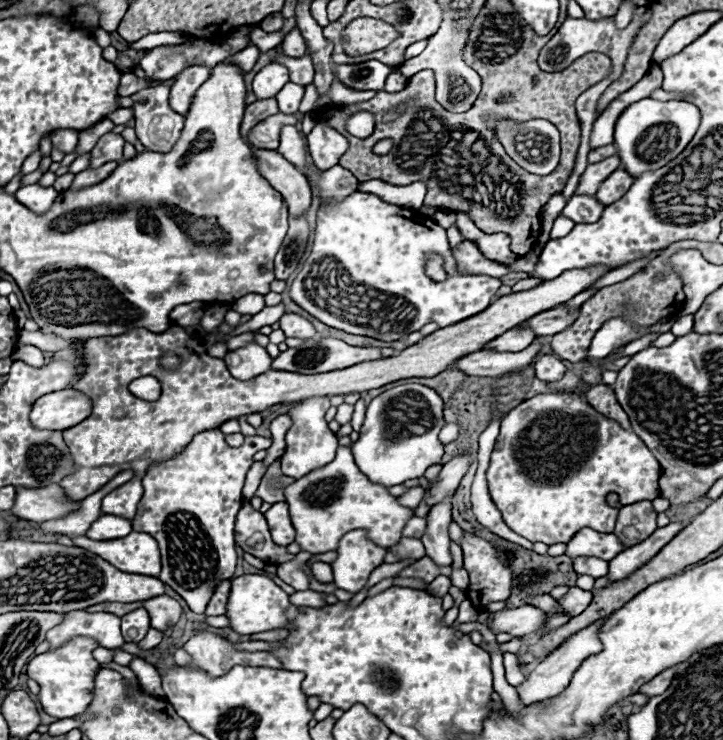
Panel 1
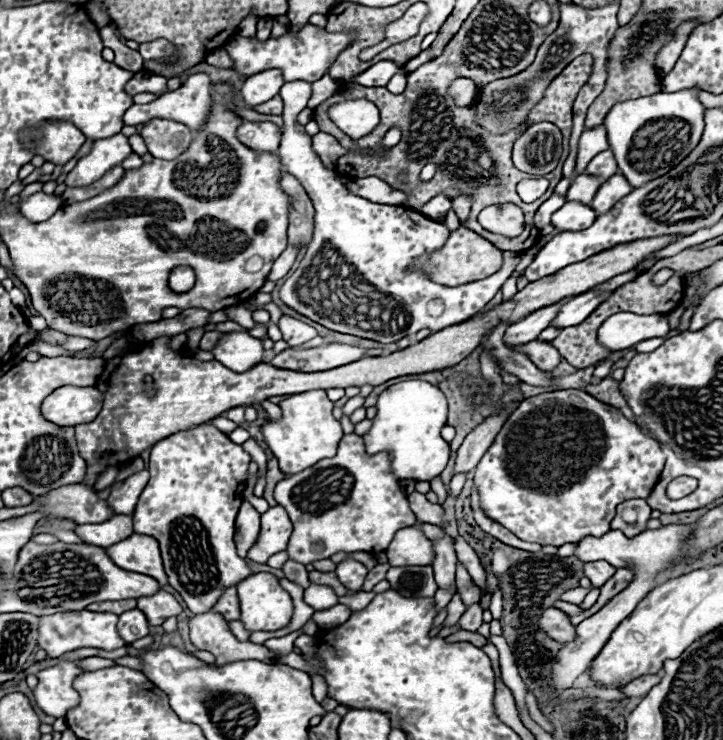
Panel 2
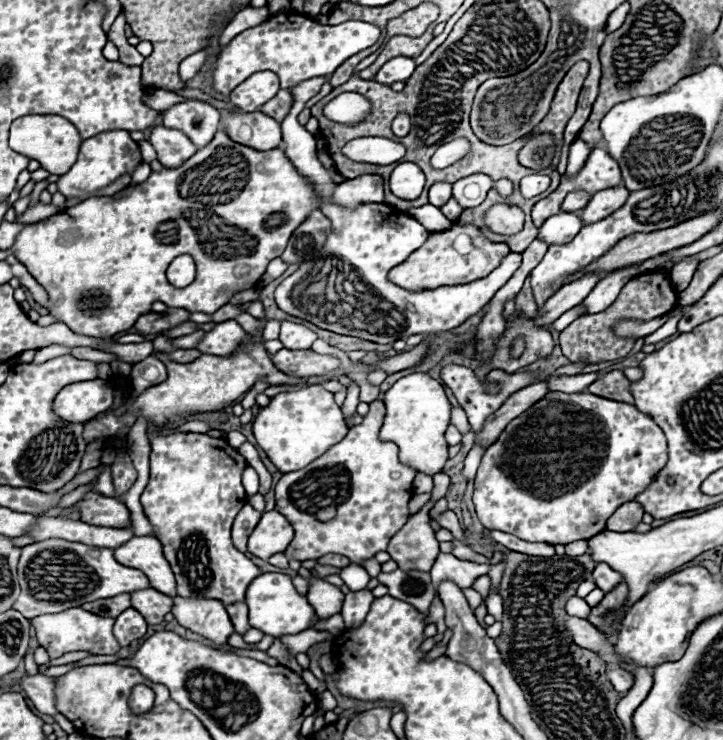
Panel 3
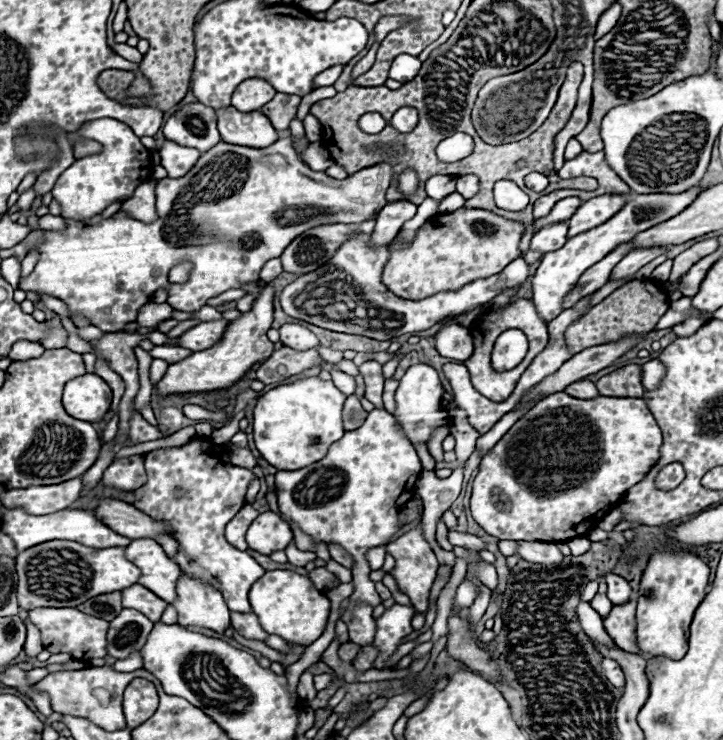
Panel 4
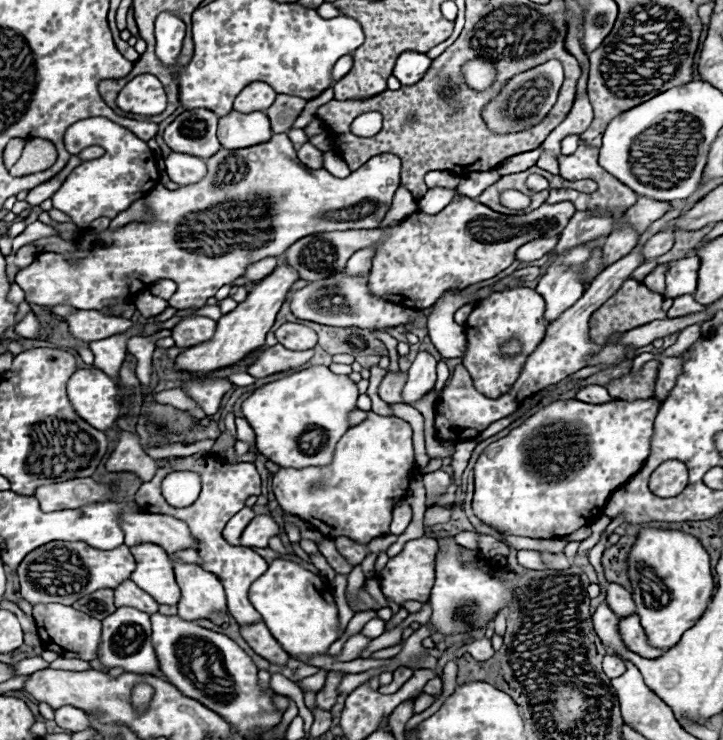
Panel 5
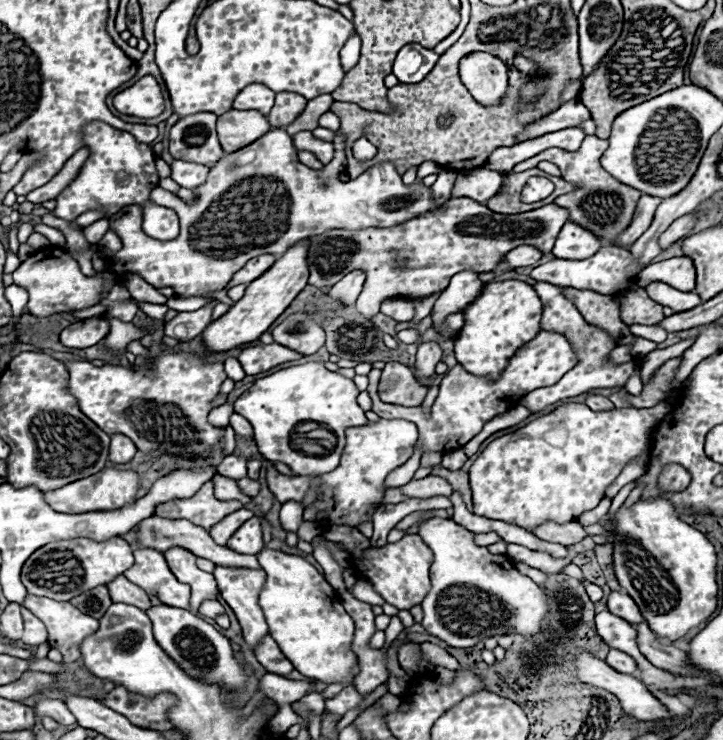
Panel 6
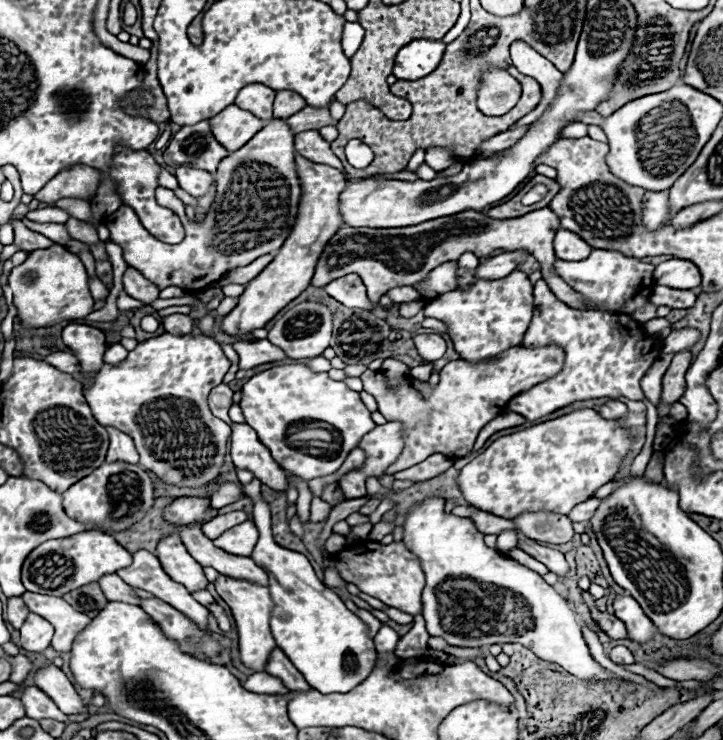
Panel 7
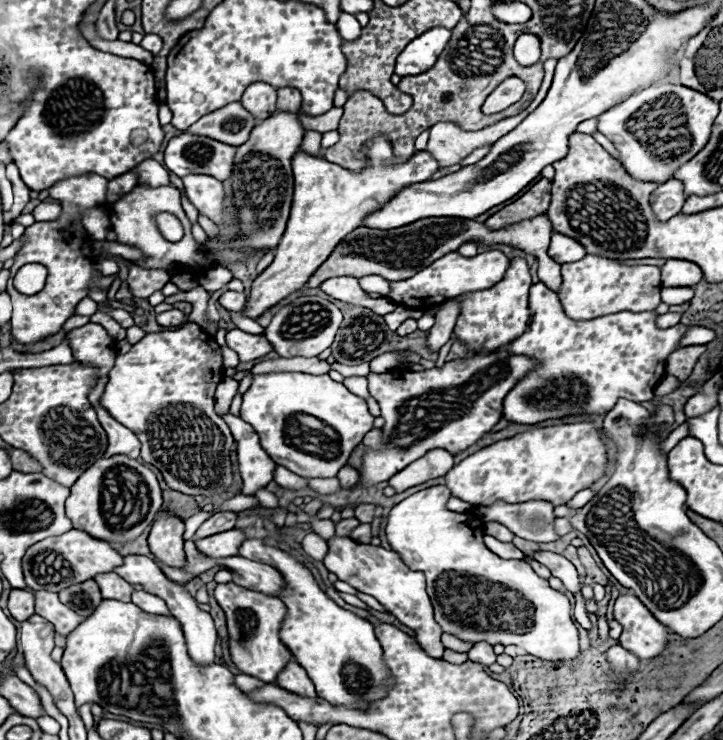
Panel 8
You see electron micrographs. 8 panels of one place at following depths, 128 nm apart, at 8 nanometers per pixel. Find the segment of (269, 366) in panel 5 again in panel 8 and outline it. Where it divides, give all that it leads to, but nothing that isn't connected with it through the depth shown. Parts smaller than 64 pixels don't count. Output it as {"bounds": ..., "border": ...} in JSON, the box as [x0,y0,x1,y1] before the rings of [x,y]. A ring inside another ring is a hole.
{"bounds":[226,328,274,362],"border":[[[234,328],[226,334],[226,342],[228,342],[228,348],[232,348],[240,356],[240,362],[250,362],[250,360],[264,358],[268,352],[274,350],[272,344],[264,336],[246,334],[238,328]]]}

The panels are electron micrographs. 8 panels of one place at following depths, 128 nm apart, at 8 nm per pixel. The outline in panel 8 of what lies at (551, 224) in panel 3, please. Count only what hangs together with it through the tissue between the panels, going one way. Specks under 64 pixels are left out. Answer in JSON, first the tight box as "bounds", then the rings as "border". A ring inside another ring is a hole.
{"bounds":[388,250,510,310],"border":[[[500,250],[482,252],[474,258],[464,258],[458,252],[450,252],[442,258],[438,258],[436,262],[432,262],[428,268],[414,274],[412,278],[392,282],[390,284],[392,292],[388,298],[400,306],[408,306],[412,310],[422,310],[422,306],[428,308],[434,304],[442,304],[454,296],[464,294],[464,292],[476,292],[476,290],[492,288],[494,284],[498,284],[504,278],[504,272],[508,266],[510,266],[510,258]]]}

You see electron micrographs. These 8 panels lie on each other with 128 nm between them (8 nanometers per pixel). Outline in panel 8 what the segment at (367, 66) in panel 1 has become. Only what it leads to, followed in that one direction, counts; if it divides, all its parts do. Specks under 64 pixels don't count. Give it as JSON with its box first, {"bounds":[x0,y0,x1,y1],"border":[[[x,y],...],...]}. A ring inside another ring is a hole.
{"bounds":[396,28,450,78],"border":[[[432,28],[420,34],[400,52],[396,62],[396,74],[404,78],[430,70],[448,40],[450,40],[450,30],[446,28]]]}

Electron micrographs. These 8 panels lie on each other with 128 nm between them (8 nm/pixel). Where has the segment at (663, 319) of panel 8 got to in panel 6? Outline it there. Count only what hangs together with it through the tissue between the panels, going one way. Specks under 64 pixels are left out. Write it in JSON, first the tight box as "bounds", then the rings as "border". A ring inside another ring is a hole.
{"bounds":[609,346,630,364],"border":[[[617,346],[615,347],[610,355],[609,360],[612,363],[620,364],[630,360],[630,346]]]}

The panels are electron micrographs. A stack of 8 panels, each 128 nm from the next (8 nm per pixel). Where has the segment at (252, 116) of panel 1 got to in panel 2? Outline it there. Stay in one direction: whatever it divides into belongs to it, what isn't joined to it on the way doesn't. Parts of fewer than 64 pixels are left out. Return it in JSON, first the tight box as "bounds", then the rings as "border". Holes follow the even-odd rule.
{"bounds":[252,96,282,114],"border":[[[274,96],[270,102],[264,102],[262,106],[254,106],[252,110],[260,112],[260,114],[282,114],[282,100],[280,100],[280,96]]]}

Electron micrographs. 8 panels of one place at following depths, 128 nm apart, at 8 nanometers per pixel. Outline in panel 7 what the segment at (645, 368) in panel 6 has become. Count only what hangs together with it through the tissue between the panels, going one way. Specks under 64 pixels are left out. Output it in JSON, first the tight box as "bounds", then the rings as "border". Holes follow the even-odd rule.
{"bounds":[642,352,674,406],"border":[[[662,352],[658,362],[654,362],[654,366],[650,366],[650,370],[642,378],[642,390],[644,390],[646,398],[656,406],[660,404],[658,398],[660,398],[660,390],[662,390],[662,376],[664,376],[666,368],[670,366],[670,358],[674,358],[674,354]]]}

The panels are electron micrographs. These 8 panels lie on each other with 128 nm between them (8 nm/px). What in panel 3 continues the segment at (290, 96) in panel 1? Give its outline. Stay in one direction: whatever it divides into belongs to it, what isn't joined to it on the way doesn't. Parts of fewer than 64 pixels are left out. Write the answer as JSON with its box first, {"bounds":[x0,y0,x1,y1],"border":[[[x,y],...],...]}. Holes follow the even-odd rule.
{"bounds":[276,76,522,344],"border":[[[324,76],[310,78],[290,90],[294,102],[288,116],[282,120],[282,150],[298,174],[302,174],[314,186],[314,192],[320,196],[320,210],[326,218],[330,218],[332,230],[320,250],[320,260],[304,262],[276,288],[278,308],[324,330],[350,334],[378,344],[392,344],[412,334],[436,334],[460,326],[470,316],[480,312],[492,300],[492,296],[512,278],[522,262],[522,254],[510,252],[490,276],[464,286],[440,286],[434,290],[426,288],[412,292],[388,282],[388,272],[404,262],[418,246],[422,246],[422,242],[426,242],[432,232],[426,230],[416,218],[388,204],[362,204],[354,210],[346,210],[344,206],[332,202],[330,194],[336,186],[332,180],[332,170],[326,170],[318,162],[314,136],[302,124],[298,124],[298,114],[304,110],[304,104],[320,92],[320,86],[324,82]],[[348,296],[350,300],[354,298],[354,306],[348,302]]]}

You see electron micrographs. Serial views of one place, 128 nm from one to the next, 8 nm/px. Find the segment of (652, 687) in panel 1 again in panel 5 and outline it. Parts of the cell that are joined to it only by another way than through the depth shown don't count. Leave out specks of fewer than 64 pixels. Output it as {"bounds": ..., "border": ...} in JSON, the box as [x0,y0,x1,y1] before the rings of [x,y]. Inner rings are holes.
{"bounds":[604,654,626,678],"border":[[[610,654],[604,656],[604,674],[606,674],[608,678],[618,678],[618,676],[622,676],[624,672],[626,672],[626,666],[624,666],[624,662],[622,662],[620,658],[610,656]]]}

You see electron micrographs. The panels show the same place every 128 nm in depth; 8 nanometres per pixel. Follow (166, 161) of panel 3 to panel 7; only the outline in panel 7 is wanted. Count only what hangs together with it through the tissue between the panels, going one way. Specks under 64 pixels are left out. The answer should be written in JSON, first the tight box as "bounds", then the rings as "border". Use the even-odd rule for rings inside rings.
{"bounds":[176,166,212,198],"border":[[[178,166],[176,168],[176,178],[182,190],[186,190],[188,194],[192,194],[194,198],[204,196],[208,192],[208,188],[212,186],[212,174],[200,168],[188,168],[188,166]]]}

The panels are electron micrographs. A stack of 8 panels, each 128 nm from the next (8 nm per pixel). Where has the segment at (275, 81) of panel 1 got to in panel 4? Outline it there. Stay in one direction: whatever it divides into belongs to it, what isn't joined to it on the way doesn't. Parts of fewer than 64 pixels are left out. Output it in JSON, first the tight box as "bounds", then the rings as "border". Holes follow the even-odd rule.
{"bounds":[232,78,276,112],"border":[[[250,78],[234,90],[232,106],[240,112],[256,112],[264,104],[268,104],[274,98],[274,94],[276,90],[270,86],[270,82],[262,78]]]}

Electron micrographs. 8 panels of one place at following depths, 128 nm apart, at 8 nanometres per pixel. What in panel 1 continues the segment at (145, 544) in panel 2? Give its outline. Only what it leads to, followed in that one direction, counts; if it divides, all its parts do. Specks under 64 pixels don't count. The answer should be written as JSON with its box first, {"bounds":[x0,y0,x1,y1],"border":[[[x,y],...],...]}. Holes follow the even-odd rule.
{"bounds":[74,532,160,576],"border":[[[130,532],[124,538],[104,540],[104,542],[78,536],[74,538],[74,546],[86,548],[102,556],[106,562],[110,562],[122,572],[146,574],[146,576],[160,574],[160,552],[158,552],[158,544],[154,542],[154,538],[150,538],[150,534]]]}

